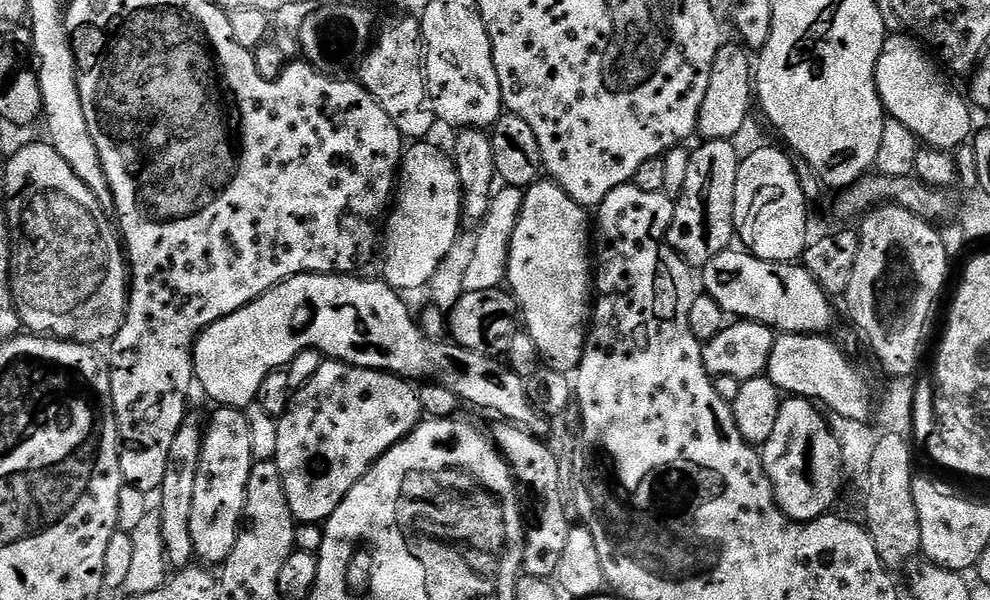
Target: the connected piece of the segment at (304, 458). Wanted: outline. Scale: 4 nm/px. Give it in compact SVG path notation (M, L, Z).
M325 359L314 370L314 378L291 393L290 403L283 416L277 419L278 450L275 462L282 474L286 502L301 525L323 525L334 510L354 490L354 486L399 440L405 440L422 419L417 389L407 379L391 372L376 372L343 364L341 360Z

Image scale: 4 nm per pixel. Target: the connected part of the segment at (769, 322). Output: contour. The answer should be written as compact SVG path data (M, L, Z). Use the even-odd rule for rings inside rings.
M729 250L710 258L702 270L703 291L725 314L740 320L764 324L777 333L827 333L836 320L833 301L827 292L814 282L808 269L799 263L763 261L747 250Z

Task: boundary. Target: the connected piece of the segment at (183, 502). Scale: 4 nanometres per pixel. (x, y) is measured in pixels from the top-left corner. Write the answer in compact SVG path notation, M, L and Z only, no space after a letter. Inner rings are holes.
M196 410L189 411L184 417L178 434L174 434L174 443L170 446L170 459L166 461L166 474L162 477L162 486L158 493L160 499L161 532L167 563L176 570L189 567L195 552L190 534L191 507L194 502L194 482L198 479L198 462L202 458L202 442L206 427L205 417Z

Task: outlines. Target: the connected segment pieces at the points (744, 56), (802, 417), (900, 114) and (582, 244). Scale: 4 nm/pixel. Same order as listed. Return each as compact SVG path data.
M740 42L721 43L718 54L714 54L714 66L710 66L710 86L706 86L706 98L702 98L702 110L698 114L696 131L704 140L735 141L736 135L744 128L748 120L748 111L754 108L754 64L750 59L749 49Z
M791 395L781 399L778 422L759 454L776 504L791 520L816 520L833 511L832 503L844 472L842 450L832 433L829 417L813 401Z
M889 35L884 41L882 52L878 54L876 89L884 104L884 111L891 119L906 126L921 145L929 149L953 150L973 135L973 109L965 97L964 101L940 77L941 69L934 63L933 57L911 35L903 35Z
M541 178L537 180L535 184L531 184L525 191L522 210L518 218L518 226L514 226L514 238L510 238L508 279L506 284L512 295L516 298L518 312L522 317L523 327L526 329L528 336L534 338L534 346L540 352L541 361L554 371L565 372L567 374L575 373L582 362L584 341L588 339L590 324L590 293L594 288L594 260L590 255L590 216L582 205L578 202L574 202L574 198L570 198L570 194L566 194L566 190L562 190L562 186L558 186L551 178Z

